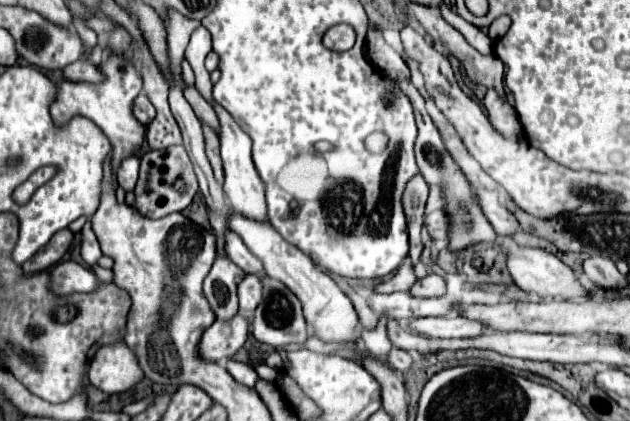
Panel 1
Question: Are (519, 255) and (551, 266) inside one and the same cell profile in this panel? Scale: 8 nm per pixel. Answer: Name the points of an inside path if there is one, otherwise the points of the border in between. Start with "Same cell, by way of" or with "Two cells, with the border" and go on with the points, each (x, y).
Same cell, by way of (551, 263)

